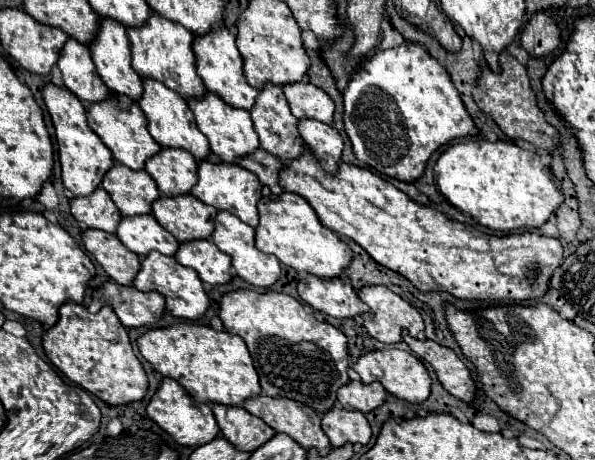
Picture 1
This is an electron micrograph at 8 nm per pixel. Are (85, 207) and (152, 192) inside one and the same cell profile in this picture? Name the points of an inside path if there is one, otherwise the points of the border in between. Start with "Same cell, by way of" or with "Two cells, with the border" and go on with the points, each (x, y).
Two cells, with the border (100, 187), (106, 190), (106, 192), (110, 195), (110, 198), (114, 201), (114, 204), (118, 207), (118, 210), (120, 211), (120, 214), (123, 217)

